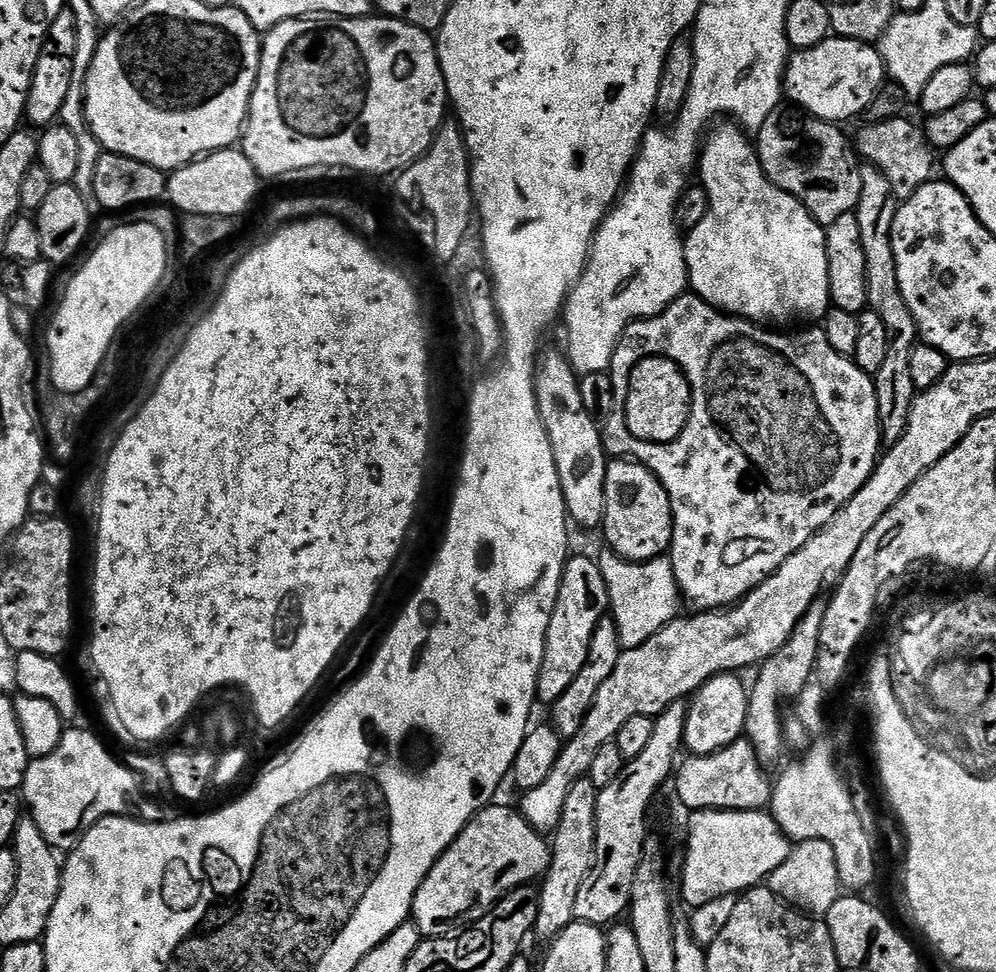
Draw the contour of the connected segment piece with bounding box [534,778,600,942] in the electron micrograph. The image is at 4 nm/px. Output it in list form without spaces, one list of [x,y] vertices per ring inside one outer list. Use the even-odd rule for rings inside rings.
[[[585,778],[574,782],[574,786],[570,786],[570,794],[566,794],[566,802],[562,805],[562,818],[556,831],[550,836],[552,857],[538,884],[540,897],[534,929],[535,939],[551,942],[576,920],[578,890],[582,890],[582,882],[586,882],[586,874],[590,874],[592,864],[596,861],[599,793],[600,789],[595,788]]]

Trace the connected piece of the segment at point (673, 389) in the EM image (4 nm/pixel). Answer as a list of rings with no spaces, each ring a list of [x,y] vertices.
[[[642,356],[634,362],[630,362],[628,372],[621,374],[624,378],[624,399],[621,403],[620,416],[624,424],[628,422],[628,434],[636,440],[648,440],[648,446],[656,446],[656,442],[675,442],[682,434],[682,426],[686,426],[688,417],[687,403],[682,402],[682,374],[677,368],[670,368],[670,362],[664,360],[648,360],[644,362]]]

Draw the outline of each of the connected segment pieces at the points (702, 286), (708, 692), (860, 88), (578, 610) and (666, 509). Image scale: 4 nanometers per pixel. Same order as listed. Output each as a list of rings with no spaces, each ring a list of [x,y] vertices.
[[[720,122],[707,133],[706,139],[703,141],[702,151],[698,156],[698,177],[700,176],[699,183],[708,195],[708,209],[706,210],[706,216],[698,222],[698,226],[690,229],[684,241],[684,257],[688,267],[688,282],[691,291],[695,295],[701,296],[710,306],[714,306],[722,312],[727,312],[729,316],[738,316],[741,320],[750,320],[753,324],[761,326],[784,326],[780,324],[808,326],[813,322],[823,321],[830,307],[828,298],[830,278],[828,277],[828,263],[826,262],[825,225],[818,223],[808,213],[806,206],[802,206],[802,202],[798,202],[798,198],[786,194],[777,184],[770,182],[770,178],[764,173],[764,168],[760,165],[760,157],[756,155],[753,141],[751,139],[747,140],[747,138],[749,139],[745,129],[735,123]]]
[[[730,672],[711,676],[691,697],[683,743],[683,747],[689,748],[687,751],[691,755],[709,756],[744,736],[750,688],[747,683],[743,684],[740,678],[739,675]]]
[[[829,38],[813,48],[801,48],[793,51],[788,58],[788,69],[784,72],[784,96],[795,107],[806,111],[819,120],[839,125],[840,120],[852,120],[863,117],[864,112],[874,102],[874,94],[886,83],[886,69],[879,51],[871,43],[863,40]]]
[[[569,555],[564,563],[562,582],[558,590],[558,598],[554,602],[554,614],[550,614],[550,626],[544,635],[544,657],[536,683],[537,701],[544,706],[550,706],[562,694],[566,694],[570,682],[578,678],[582,666],[586,666],[586,654],[590,654],[590,638],[594,638],[594,626],[598,626],[600,619],[609,611],[608,591],[606,590],[606,578],[602,578],[602,570],[595,559],[588,556]]]
[[[612,458],[609,459],[608,469],[606,470],[606,514],[602,525],[602,533],[608,539],[607,547],[613,552],[617,552],[622,558],[627,560],[653,560],[659,556],[665,555],[672,547],[672,503],[666,494],[666,490],[662,486],[662,482],[654,473],[648,469],[645,464],[637,464],[631,458]]]

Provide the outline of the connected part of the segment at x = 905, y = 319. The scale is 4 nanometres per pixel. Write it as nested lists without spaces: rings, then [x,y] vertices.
[[[865,163],[860,169],[862,174],[862,196],[858,198],[856,217],[858,230],[862,234],[862,254],[866,254],[866,290],[868,291],[868,308],[886,326],[890,338],[890,354],[876,375],[876,393],[878,394],[878,418],[880,419],[880,439],[885,445],[892,445],[902,438],[908,425],[912,401],[918,395],[918,389],[910,378],[910,354],[918,343],[918,333],[914,314],[902,298],[898,286],[898,270],[894,266],[894,246],[892,245],[892,223],[896,217],[897,201],[892,194],[892,187],[886,178],[873,166]]]

